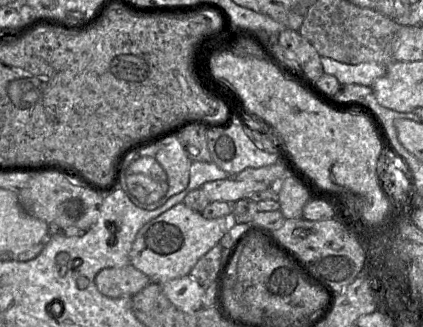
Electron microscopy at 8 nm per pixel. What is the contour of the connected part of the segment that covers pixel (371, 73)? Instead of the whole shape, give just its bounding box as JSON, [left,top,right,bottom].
[321,57,387,85]

